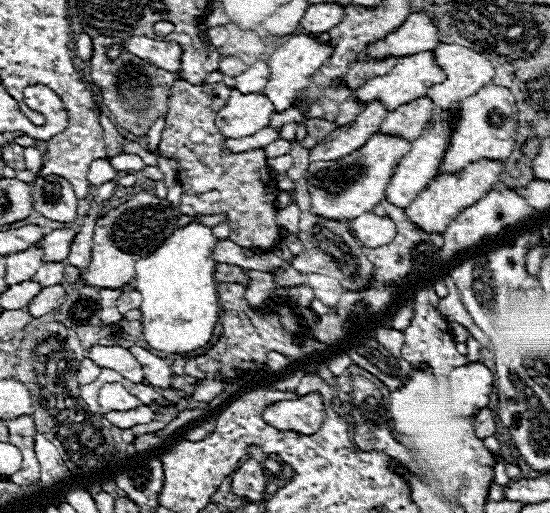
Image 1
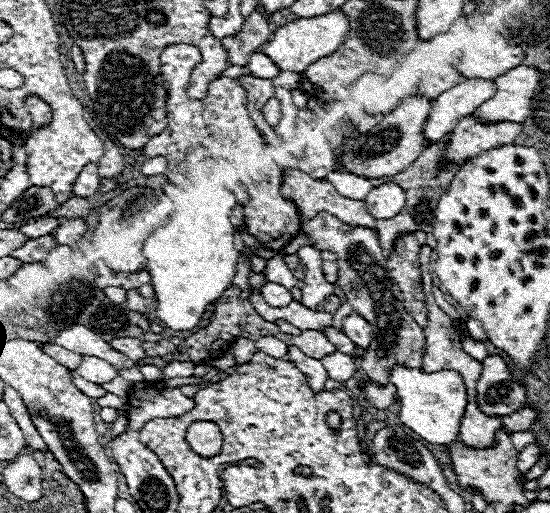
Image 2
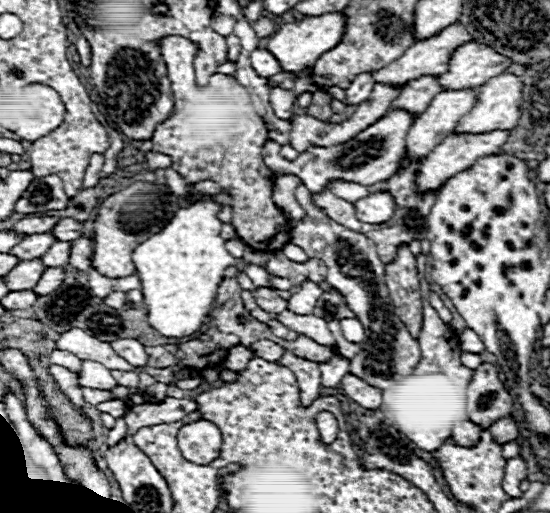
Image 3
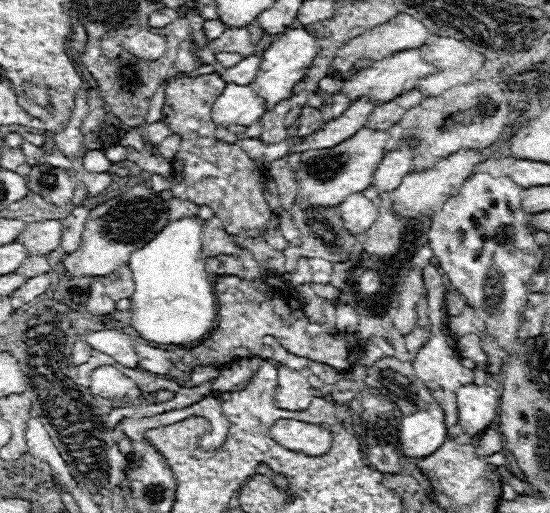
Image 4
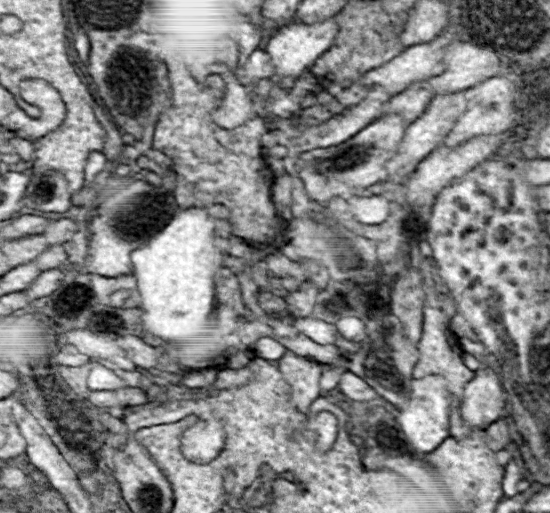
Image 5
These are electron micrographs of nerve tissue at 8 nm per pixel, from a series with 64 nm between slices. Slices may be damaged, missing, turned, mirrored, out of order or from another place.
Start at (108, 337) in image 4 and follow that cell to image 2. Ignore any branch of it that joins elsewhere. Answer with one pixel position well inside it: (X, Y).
(79, 338)

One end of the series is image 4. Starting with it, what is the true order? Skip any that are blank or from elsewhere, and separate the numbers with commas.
4, 1, 5, 3, 2

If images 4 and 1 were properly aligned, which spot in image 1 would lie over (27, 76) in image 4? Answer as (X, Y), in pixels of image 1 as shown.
(31, 82)

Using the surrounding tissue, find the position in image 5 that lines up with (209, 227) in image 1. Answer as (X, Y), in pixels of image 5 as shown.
(204, 217)

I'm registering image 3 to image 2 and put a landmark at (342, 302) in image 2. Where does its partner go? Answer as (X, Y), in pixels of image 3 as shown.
(335, 307)

